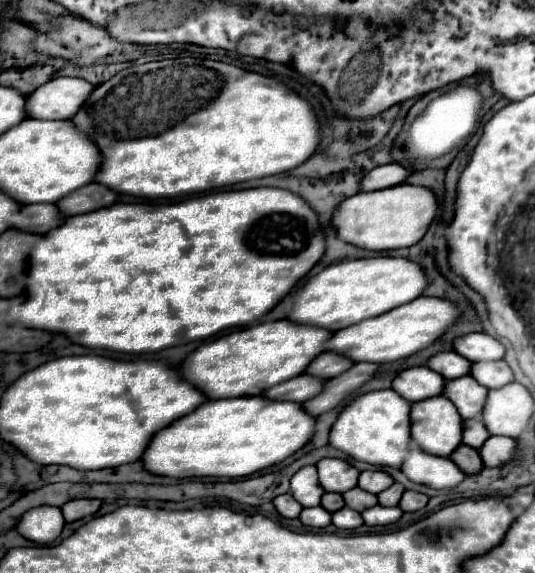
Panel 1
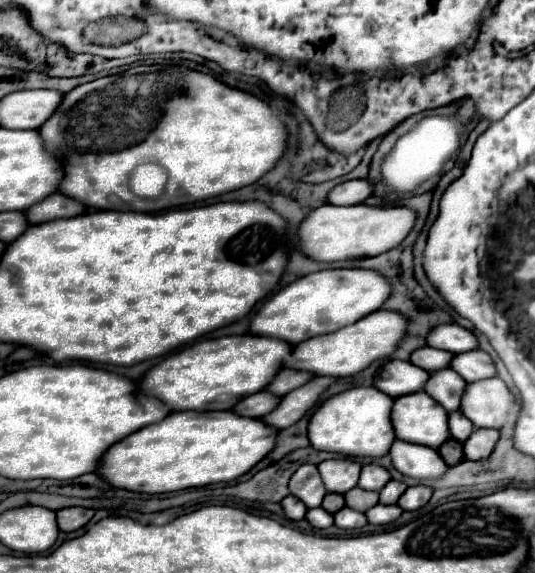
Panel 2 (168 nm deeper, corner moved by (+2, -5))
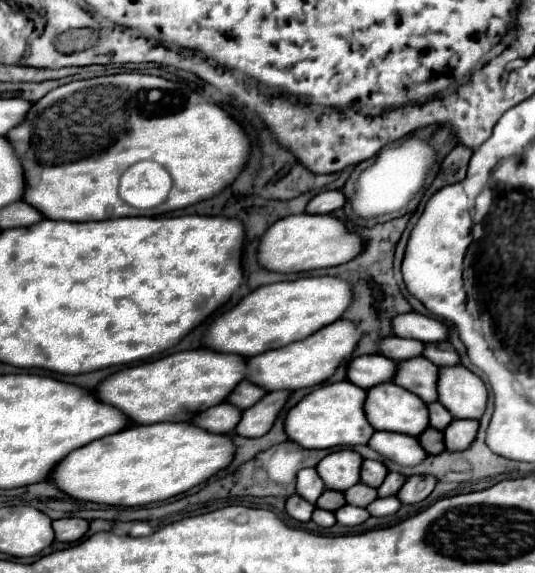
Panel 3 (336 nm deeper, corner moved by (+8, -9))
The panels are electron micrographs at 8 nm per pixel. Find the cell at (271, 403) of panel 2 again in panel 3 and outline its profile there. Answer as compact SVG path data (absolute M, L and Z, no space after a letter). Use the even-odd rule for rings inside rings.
M219 403L219 405L195 415L191 419L191 423L209 433L229 433L235 429L239 419L241 419L241 409L235 409L229 403Z

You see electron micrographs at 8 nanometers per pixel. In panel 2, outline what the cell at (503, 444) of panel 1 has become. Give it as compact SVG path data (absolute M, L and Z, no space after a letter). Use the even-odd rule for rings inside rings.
M477 429L471 433L471 437L463 443L465 449L465 459L471 461L481 461L493 453L493 445L497 445L499 431L495 429Z

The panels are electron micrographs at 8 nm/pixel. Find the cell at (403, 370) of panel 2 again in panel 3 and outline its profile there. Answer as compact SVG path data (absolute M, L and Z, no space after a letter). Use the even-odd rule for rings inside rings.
M381 355L371 357L353 357L347 365L347 381L369 389L373 385L391 381L395 375L395 363Z

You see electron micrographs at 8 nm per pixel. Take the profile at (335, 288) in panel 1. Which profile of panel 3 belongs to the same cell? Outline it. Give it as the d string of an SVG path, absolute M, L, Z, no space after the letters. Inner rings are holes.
M303 277L295 281L263 285L251 291L231 309L219 313L205 329L201 347L241 357L253 357L271 349L279 349L341 319L351 305L351 299L351 285L337 277Z

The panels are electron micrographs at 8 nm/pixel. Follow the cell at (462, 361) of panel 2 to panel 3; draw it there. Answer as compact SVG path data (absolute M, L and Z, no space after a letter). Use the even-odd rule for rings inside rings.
M437 341L433 345L425 345L423 353L427 353L429 361L435 363L437 367L445 367L445 365L457 365L459 357L453 349L453 345L449 341Z

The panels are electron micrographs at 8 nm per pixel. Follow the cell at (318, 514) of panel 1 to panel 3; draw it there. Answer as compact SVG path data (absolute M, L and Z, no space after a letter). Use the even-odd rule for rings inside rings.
M317 507L317 509L313 511L313 521L315 521L319 527L333 527L333 525L335 525L335 513Z

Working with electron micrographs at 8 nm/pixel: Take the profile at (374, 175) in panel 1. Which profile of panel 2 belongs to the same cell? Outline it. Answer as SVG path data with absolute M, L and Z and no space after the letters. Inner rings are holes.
M353 179L337 185L329 193L329 203L333 205L357 205L363 203L373 193L373 183L367 179Z

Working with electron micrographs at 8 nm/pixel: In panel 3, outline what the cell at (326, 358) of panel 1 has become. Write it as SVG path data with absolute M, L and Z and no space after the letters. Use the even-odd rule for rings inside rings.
M241 381L229 395L225 403L235 405L237 409L247 409L251 405L255 405L255 401L259 401L265 395L265 391L249 381Z

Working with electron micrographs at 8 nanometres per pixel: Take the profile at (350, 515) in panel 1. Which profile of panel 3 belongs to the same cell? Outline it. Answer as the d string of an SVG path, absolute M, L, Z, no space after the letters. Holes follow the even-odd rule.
M343 505L343 509L337 509L335 511L335 517L337 517L337 523L347 525L347 527L355 527L355 525L361 525L363 521L367 521L369 519L369 513L367 513L365 507Z

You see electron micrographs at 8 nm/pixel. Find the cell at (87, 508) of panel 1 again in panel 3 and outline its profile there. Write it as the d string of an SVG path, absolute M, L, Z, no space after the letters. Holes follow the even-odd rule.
M57 519L53 521L53 529L55 529L57 541L73 543L73 541L79 541L87 533L89 523L85 519Z

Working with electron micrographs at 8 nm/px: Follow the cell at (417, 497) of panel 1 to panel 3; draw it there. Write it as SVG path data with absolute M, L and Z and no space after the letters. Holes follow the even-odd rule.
M413 475L399 489L397 497L401 503L419 503L435 489L435 483L437 479L431 475Z

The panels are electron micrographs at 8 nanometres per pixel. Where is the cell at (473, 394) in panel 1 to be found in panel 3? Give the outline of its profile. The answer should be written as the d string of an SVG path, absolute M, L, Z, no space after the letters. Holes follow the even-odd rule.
M413 357L413 361L399 361L395 381L403 389L415 393L425 403L437 401L437 375L439 369L425 357Z

